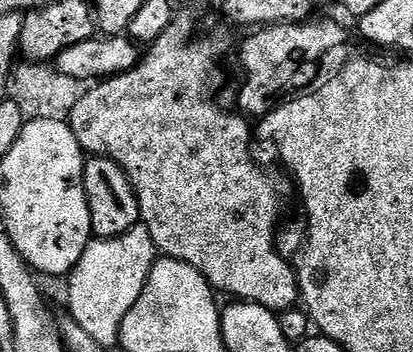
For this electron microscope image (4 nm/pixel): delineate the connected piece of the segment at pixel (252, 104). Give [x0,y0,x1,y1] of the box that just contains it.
[239,21,345,120]

